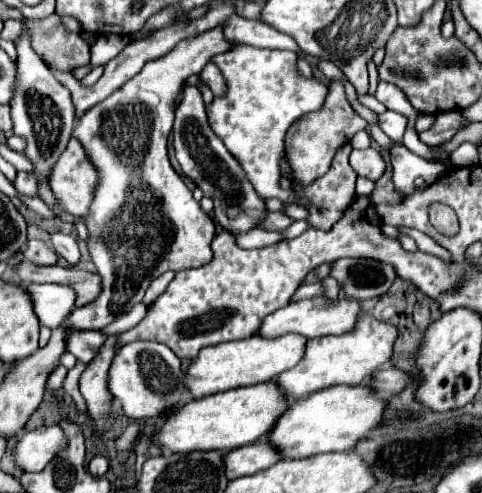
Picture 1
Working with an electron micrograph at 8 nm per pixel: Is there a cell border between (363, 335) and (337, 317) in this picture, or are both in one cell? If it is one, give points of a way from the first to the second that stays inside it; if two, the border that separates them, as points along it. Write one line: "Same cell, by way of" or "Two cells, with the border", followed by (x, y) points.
Two cells, with the border (308, 339), (319, 338), (320, 336), (342, 335), (350, 333), (351, 331), (355, 330), (359, 317), (361, 317), (361, 315), (365, 311)

